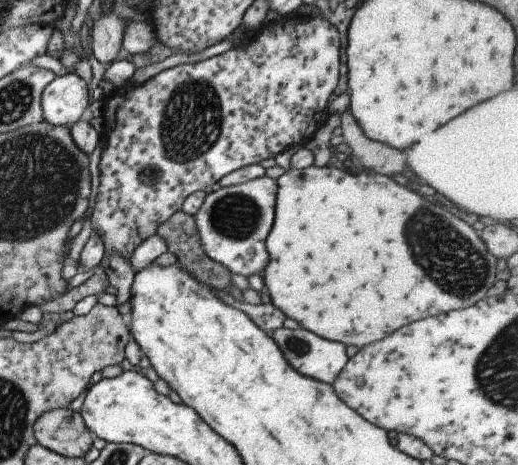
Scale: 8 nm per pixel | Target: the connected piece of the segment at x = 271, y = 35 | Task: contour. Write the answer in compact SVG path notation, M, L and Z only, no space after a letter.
M322 16L318 17L281 17L279 20L264 23L257 27L258 31L254 37L250 37L248 47L231 48L210 59L202 59L195 63L184 63L176 65L171 69L161 71L138 85L122 85L114 88L104 99L104 139L106 149L101 151L98 161L98 186L94 197L94 204L89 221L91 229L96 229L102 239L104 255L114 253L123 258L130 265L130 257L134 249L152 235L156 235L158 226L164 223L172 213L180 211L182 202L191 193L202 190L204 187L214 185L221 177L236 171L247 165L259 164L260 161L275 157L288 147L302 146L318 131L324 127L328 113L328 99L338 83L338 67L340 67L340 43L336 27Z

